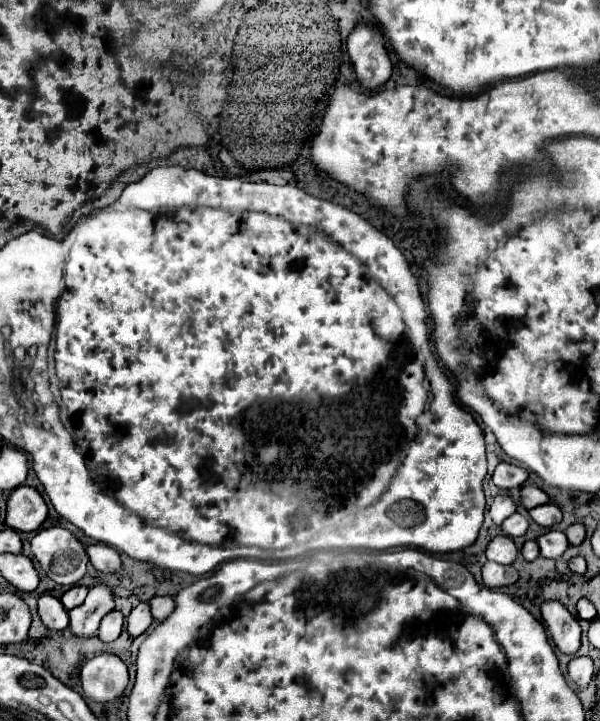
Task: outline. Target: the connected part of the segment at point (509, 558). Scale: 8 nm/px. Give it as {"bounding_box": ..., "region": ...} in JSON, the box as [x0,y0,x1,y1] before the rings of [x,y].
{"bounding_box":[486,535,518,565],"region":[[[506,535],[494,537],[486,549],[488,561],[496,561],[500,565],[510,565],[516,559],[516,555],[518,555],[518,549],[516,549],[514,541]]]}

